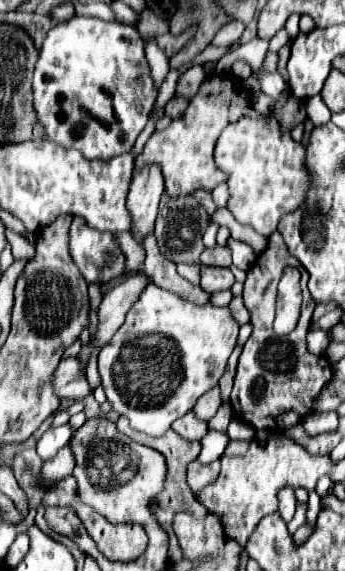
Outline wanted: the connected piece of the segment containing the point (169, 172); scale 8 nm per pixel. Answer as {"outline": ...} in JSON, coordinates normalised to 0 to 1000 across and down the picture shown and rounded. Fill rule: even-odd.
{"outline":[[[623,130],[617,137],[594,137],[577,161],[548,175],[548,186],[530,203],[507,207],[478,228],[455,228],[414,266],[391,277],[391,291],[414,291],[414,284],[449,284],[472,294],[478,333],[490,343],[554,340],[565,333],[617,333],[641,319],[658,319],[658,301],[635,298],[617,280],[617,259],[658,217],[675,217],[699,207],[751,210],[762,200],[733,193],[728,179],[699,168],[699,147],[681,137]]]}

